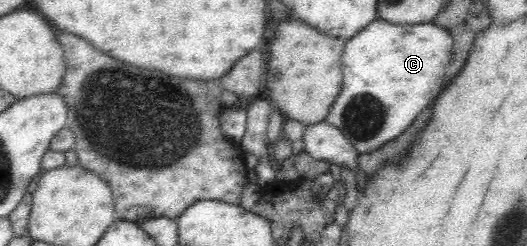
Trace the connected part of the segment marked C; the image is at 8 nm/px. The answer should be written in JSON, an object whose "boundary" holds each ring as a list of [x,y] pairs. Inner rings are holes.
{"boundary":[[[372,20],[344,44],[342,88],[324,121],[340,129],[359,154],[400,136],[440,92],[442,76],[452,60],[452,40],[446,29],[433,22],[410,25]]]}

